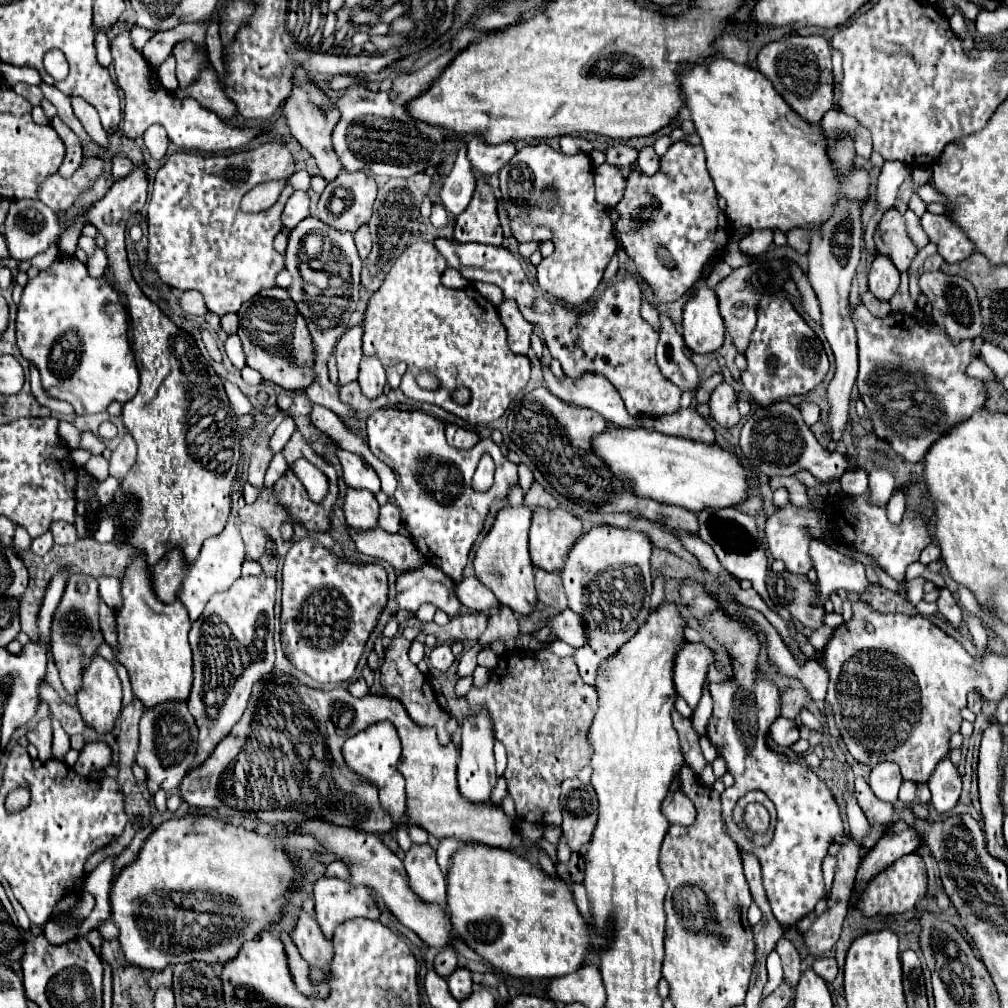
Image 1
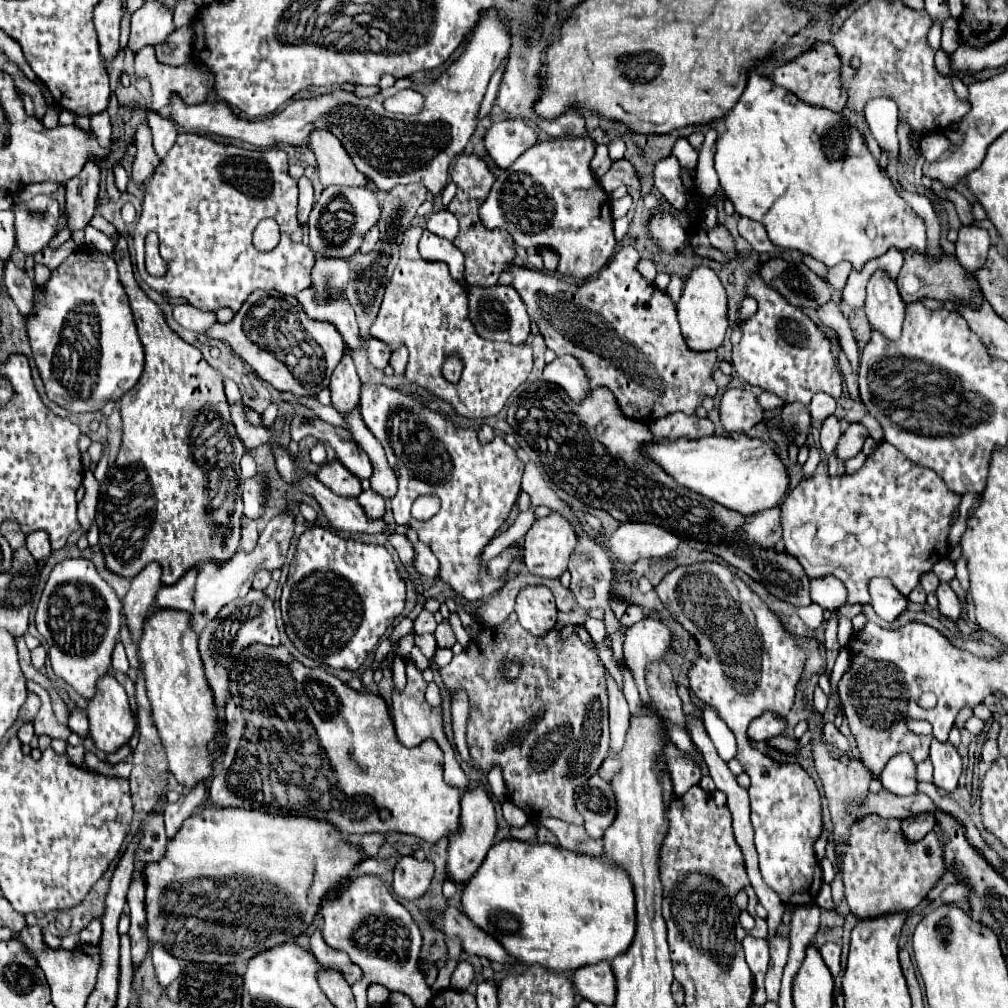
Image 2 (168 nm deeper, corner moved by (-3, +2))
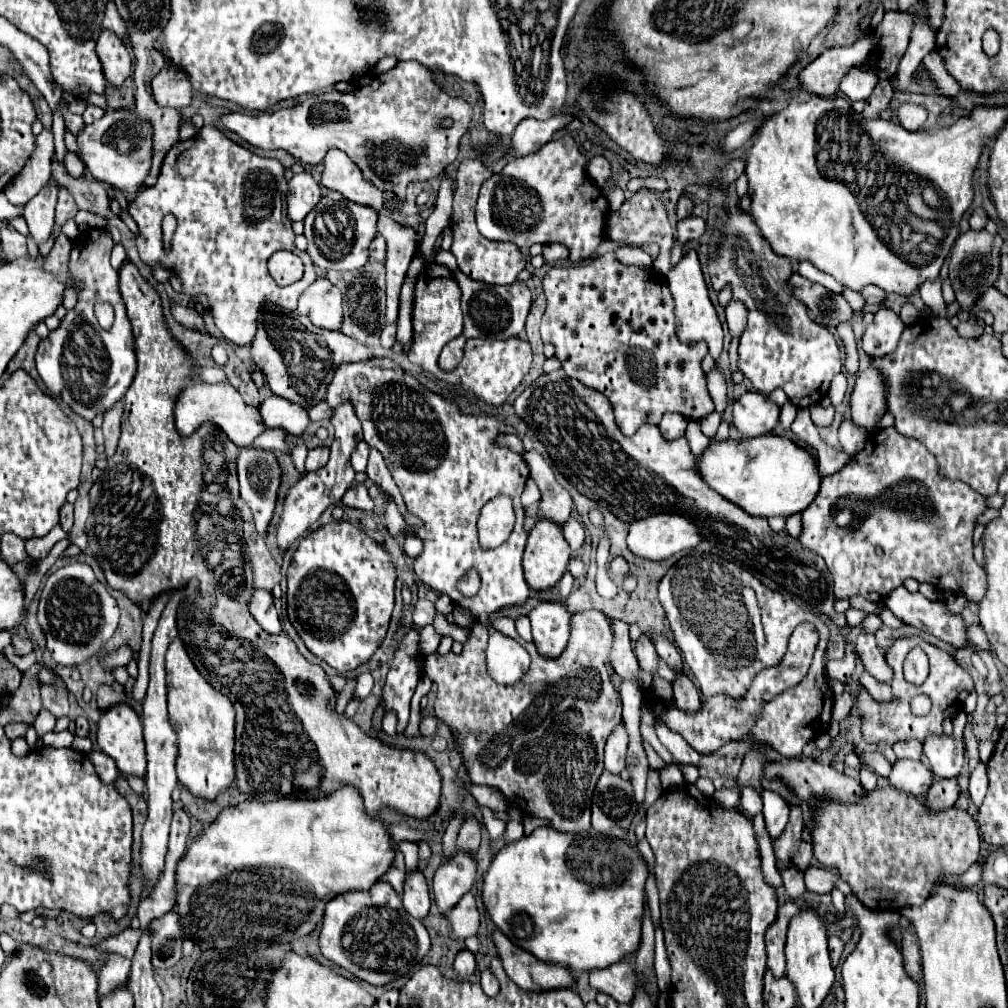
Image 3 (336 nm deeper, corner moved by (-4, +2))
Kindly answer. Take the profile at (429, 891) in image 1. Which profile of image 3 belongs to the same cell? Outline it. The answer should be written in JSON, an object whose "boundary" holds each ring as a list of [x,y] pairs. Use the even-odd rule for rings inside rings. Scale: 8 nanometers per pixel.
{"boundary":[[[408,871],[406,875],[408,875],[408,881],[406,881],[406,887],[404,887],[402,903],[414,919],[422,921],[430,911],[430,897],[428,897],[426,879],[424,879],[422,871],[414,871],[414,873]]]}

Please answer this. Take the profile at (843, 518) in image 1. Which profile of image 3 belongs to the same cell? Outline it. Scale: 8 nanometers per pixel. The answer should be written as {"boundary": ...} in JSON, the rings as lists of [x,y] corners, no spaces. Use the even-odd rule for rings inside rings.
{"boundary":[[[888,427],[888,429],[880,429],[876,433],[872,433],[864,445],[864,449],[860,453],[856,453],[856,457],[850,459],[850,463],[840,469],[834,475],[822,477],[822,485],[820,491],[816,495],[816,499],[812,501],[812,505],[808,509],[802,511],[802,521],[804,521],[804,531],[800,537],[800,543],[804,547],[808,547],[810,551],[818,553],[826,565],[828,571],[832,573],[834,579],[834,595],[836,599],[842,597],[852,597],[852,595],[860,595],[868,601],[882,601],[892,589],[900,587],[908,577],[914,577],[920,583],[932,583],[936,585],[936,589],[942,591],[952,591],[952,593],[962,593],[966,599],[978,603],[982,601],[984,593],[986,593],[986,573],[982,567],[978,567],[978,563],[974,561],[974,543],[972,543],[972,531],[974,531],[974,523],[976,519],[986,511],[986,497],[982,497],[980,493],[976,493],[974,489],[968,489],[968,485],[960,483],[960,481],[948,481],[946,477],[940,477],[938,465],[936,465],[936,457],[932,457],[932,453],[928,453],[928,449],[924,449],[924,445],[920,445],[918,441],[914,441],[912,437],[902,437],[902,433],[896,431],[896,427]],[[884,497],[892,497],[892,507],[884,503]],[[838,515],[848,515],[848,523],[846,525],[838,525]]]}

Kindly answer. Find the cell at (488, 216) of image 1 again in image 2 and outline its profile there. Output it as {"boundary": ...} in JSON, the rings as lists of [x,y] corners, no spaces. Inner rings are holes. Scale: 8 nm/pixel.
{"boundary":[[[459,155],[453,169],[453,181],[459,185],[459,191],[447,209],[459,219],[459,235],[453,239],[453,245],[465,255],[465,281],[471,287],[491,287],[497,283],[503,267],[515,257],[511,235],[501,235],[499,229],[487,229],[479,221],[479,205],[489,193],[495,177],[481,157]]]}

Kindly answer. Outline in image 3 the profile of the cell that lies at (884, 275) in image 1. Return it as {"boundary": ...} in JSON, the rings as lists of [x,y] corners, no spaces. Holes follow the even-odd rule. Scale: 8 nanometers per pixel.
{"boundary":[[[882,307],[874,315],[874,321],[864,331],[862,349],[868,353],[868,357],[884,357],[896,349],[902,331],[904,331],[902,319],[894,315],[894,311]]]}

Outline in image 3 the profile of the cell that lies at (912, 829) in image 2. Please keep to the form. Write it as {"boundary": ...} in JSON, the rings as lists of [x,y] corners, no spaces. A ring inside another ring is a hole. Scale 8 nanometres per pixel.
{"boundary":[[[954,777],[936,779],[928,791],[926,805],[928,805],[928,809],[946,809],[946,807],[952,807],[958,801],[958,797],[960,797],[960,787]]]}

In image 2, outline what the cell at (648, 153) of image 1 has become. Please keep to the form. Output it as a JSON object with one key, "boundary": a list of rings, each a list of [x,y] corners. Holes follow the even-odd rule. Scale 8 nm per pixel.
{"boundary":[[[667,155],[667,157],[661,157],[657,163],[655,163],[655,169],[653,169],[653,179],[655,179],[655,187],[657,191],[669,201],[673,203],[677,209],[683,209],[685,205],[685,191],[681,189],[681,179],[679,179],[679,161],[677,157],[673,155]]]}

